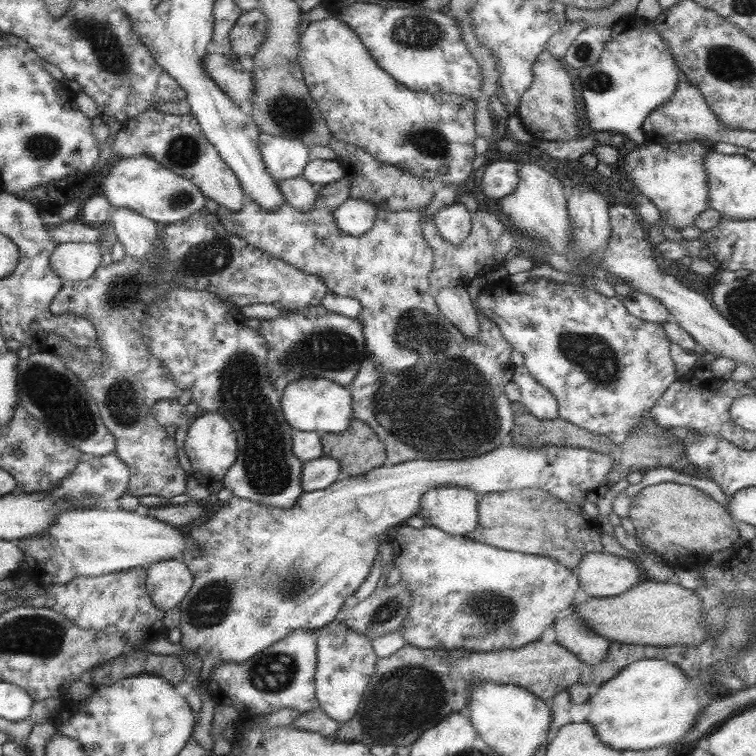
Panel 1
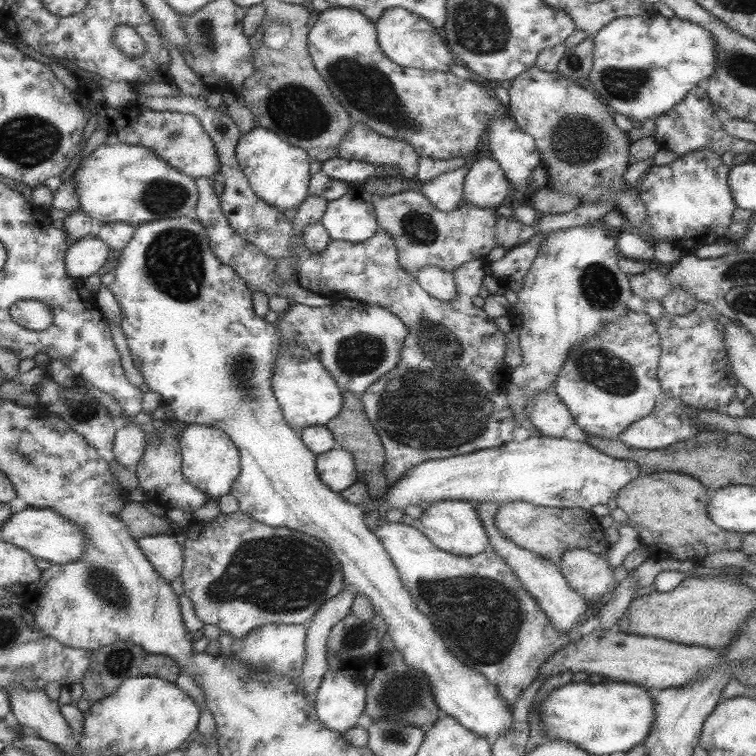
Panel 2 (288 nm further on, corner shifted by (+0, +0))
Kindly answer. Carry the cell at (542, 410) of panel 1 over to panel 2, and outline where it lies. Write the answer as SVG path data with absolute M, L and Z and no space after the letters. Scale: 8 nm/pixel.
M553 390L539 392L529 410L531 426L543 438L561 438L563 432L573 424L573 416L561 398Z

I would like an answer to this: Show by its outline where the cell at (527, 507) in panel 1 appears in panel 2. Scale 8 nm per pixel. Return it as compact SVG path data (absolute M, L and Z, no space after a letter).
M509 502L495 510L495 526L501 536L509 538L515 546L521 546L533 554L539 554L553 564L561 562L561 556L567 550L589 550L597 556L605 556L609 550L609 542L603 538L603 528L599 526L599 518L593 516L591 510L563 510L563 508L545 508L533 506L529 502Z

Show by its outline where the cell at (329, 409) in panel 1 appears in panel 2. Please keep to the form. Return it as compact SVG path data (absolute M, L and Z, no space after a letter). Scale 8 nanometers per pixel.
M283 344L279 348L279 356L273 366L271 388L285 418L285 424L295 432L311 426L325 426L327 422L331 422L331 418L339 414L343 406L343 390L335 384L331 374L315 358L315 354L309 354L297 344Z

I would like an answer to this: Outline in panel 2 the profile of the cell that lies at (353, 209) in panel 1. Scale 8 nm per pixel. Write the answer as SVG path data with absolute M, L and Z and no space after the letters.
M341 196L327 202L321 216L321 226L331 240L337 242L365 242L377 232L377 220L373 214L373 204L361 198Z

